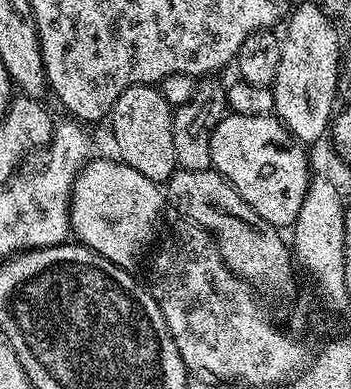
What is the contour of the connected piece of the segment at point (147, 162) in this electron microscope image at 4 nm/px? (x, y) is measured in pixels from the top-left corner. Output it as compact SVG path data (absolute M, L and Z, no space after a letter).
M133 85L116 99L108 118L108 126L114 132L114 145L118 148L117 156L128 167L140 171L144 179L159 183L170 180L178 168L176 147L172 147L172 106L167 103L161 88L152 85Z

